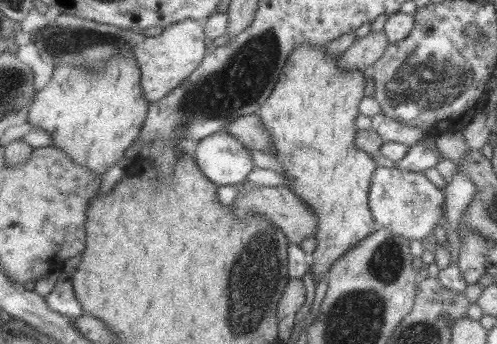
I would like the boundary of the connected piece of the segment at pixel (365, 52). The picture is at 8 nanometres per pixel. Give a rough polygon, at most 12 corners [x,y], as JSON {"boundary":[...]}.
{"boundary":[[383,30],[354,40],[339,55],[338,69],[364,71],[387,46]]}

